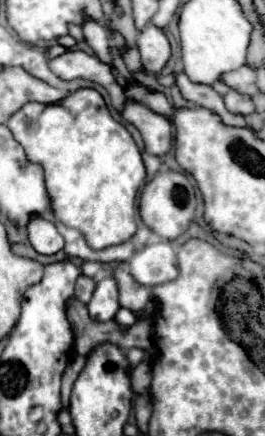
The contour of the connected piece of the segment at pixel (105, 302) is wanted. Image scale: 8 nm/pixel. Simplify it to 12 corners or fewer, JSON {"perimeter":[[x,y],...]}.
{"perimeter":[[113,276],[101,280],[87,304],[91,318],[113,320],[119,288]]}

